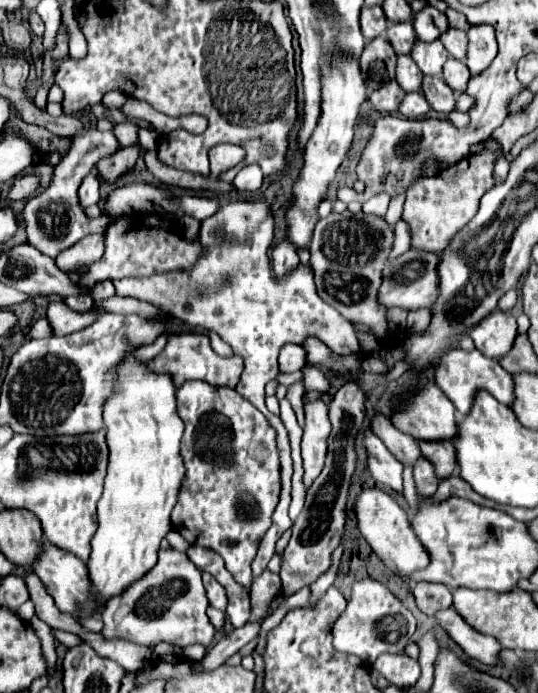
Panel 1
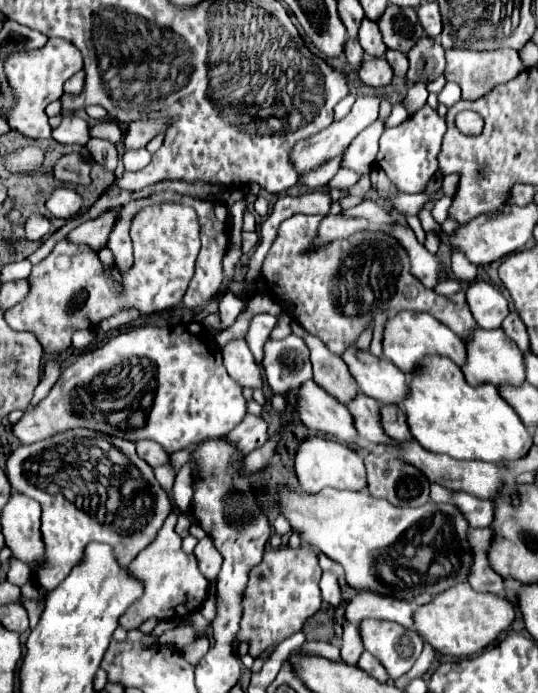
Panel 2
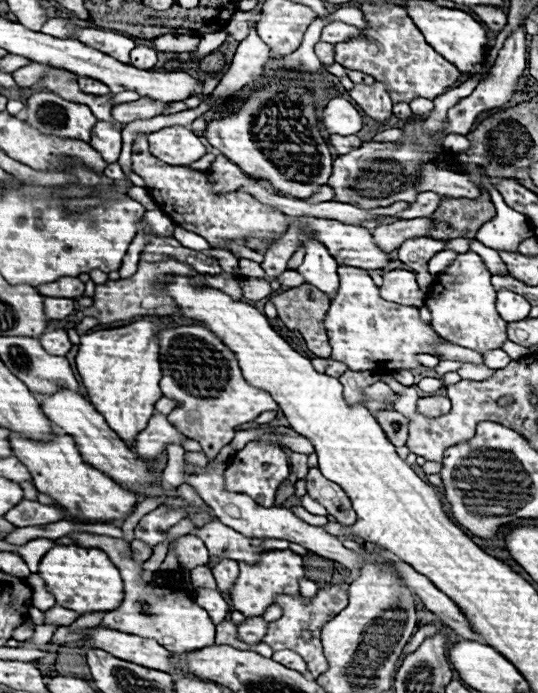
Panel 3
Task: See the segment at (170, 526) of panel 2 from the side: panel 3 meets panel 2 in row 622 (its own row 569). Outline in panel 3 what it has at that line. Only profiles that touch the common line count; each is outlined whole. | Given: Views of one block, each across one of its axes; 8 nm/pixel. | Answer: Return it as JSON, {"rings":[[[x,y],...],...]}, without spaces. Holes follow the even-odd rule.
{"rings":[[[70,532],[68,538],[72,538],[78,546],[98,548],[98,550],[106,552],[106,556],[122,572],[126,598],[120,608],[106,612],[106,616],[102,620],[102,628],[136,634],[142,638],[152,638],[152,640],[160,642],[160,646],[168,646],[168,650],[172,650],[172,652],[192,652],[192,650],[200,650],[204,646],[214,646],[214,622],[212,622],[210,614],[204,608],[200,608],[194,602],[194,598],[190,598],[190,594],[178,596],[178,588],[168,588],[164,598],[158,598],[154,594],[154,590],[150,588],[150,584],[140,582],[142,566],[132,560],[130,544],[126,544],[120,538],[110,538],[110,536],[90,534],[90,532]]]}

